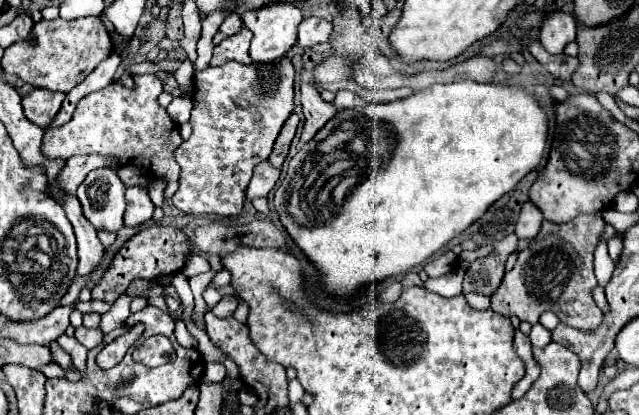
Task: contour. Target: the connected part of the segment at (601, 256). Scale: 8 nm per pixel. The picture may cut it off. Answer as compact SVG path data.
M608 239L600 241L598 247L596 247L596 253L594 253L594 271L596 271L598 285L606 287L610 277L612 277L612 271L614 271L614 263L612 263L612 259L608 255Z

